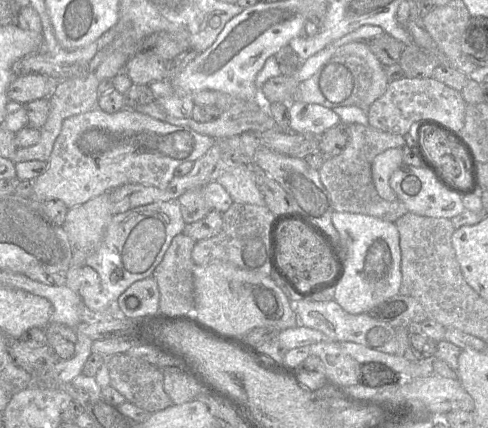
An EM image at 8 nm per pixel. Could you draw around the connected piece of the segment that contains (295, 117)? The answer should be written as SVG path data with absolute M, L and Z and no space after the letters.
M289 102L289 130L320 137L326 130L341 124L333 109L315 103Z

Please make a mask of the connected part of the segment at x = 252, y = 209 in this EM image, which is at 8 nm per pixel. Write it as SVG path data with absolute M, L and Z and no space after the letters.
M233 202L223 213L221 232L217 236L195 243L192 250L195 265L227 263L266 276L275 274L272 256L273 228L279 216L280 214L274 215L266 206Z

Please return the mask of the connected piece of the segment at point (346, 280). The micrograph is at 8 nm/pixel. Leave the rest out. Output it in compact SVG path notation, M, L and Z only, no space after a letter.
M334 211L332 223L339 233L338 246L345 262L344 276L335 287L335 301L348 313L361 314L398 294L402 286L401 249L395 222Z

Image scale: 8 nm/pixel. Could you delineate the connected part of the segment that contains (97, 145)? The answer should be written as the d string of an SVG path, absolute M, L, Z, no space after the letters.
M125 107L114 114L105 113L100 108L77 114L63 122L48 161L48 168L45 173L34 179L30 198L39 203L61 200L70 209L125 184L165 188L180 164L195 162L205 155L216 141L213 137L199 134L189 127L163 122Z

